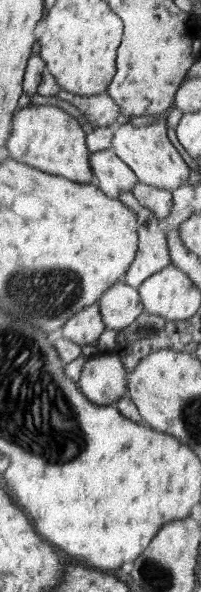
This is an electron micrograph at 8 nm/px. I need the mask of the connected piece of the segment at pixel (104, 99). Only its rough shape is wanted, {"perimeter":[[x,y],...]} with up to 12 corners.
{"perimeter":[[61,90],[57,99],[79,109],[94,129],[111,126],[119,105],[107,92],[79,96]]}

